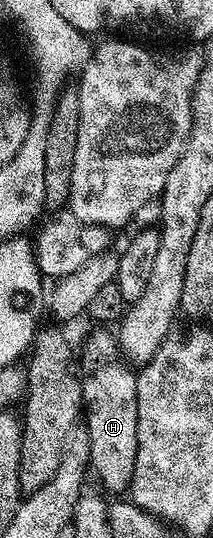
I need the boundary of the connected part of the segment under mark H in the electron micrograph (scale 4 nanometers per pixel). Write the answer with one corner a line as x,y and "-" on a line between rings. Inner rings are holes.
93,327
93,332
78,348
78,372
85,381
100,380
86,396
86,420
90,468
101,482
103,491
124,494
131,489
134,462
138,458
138,394
133,365
120,352
120,341
107,327

